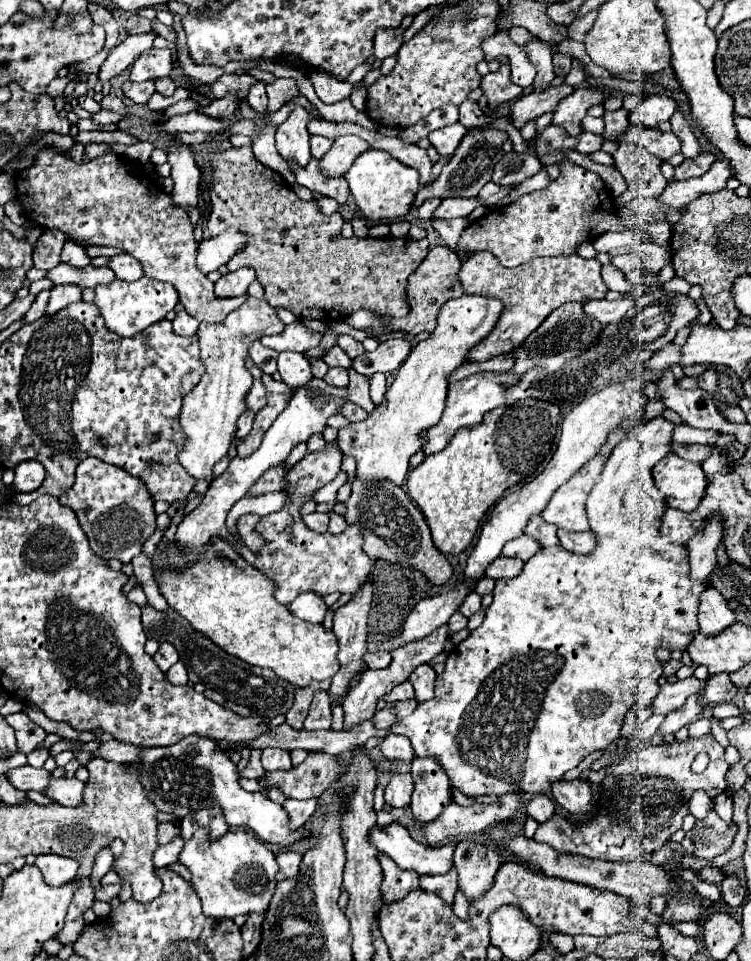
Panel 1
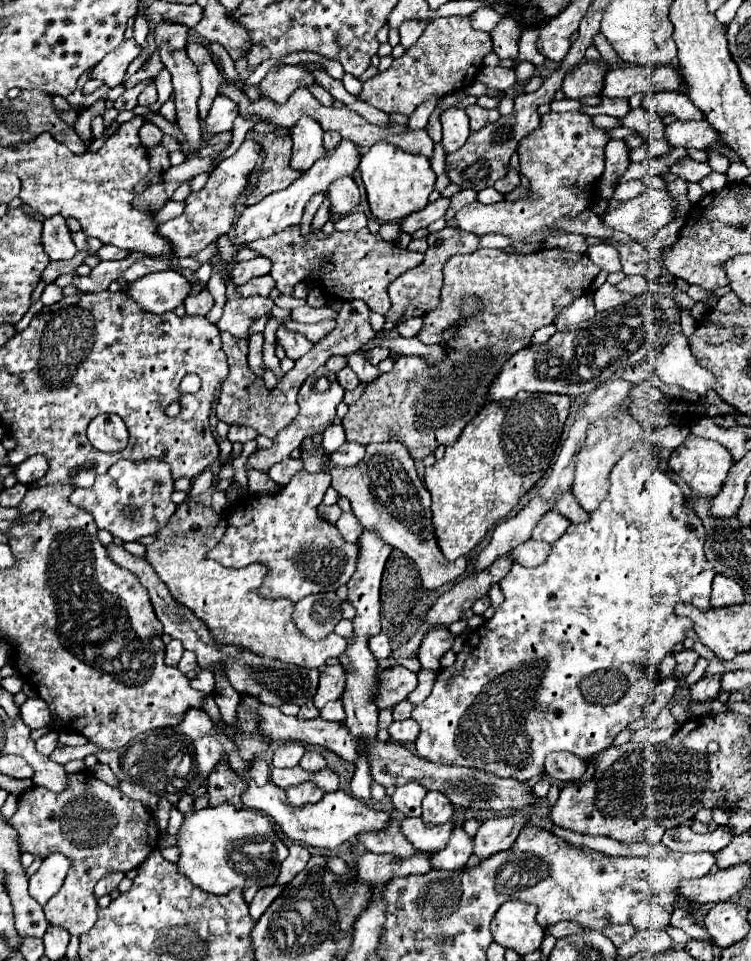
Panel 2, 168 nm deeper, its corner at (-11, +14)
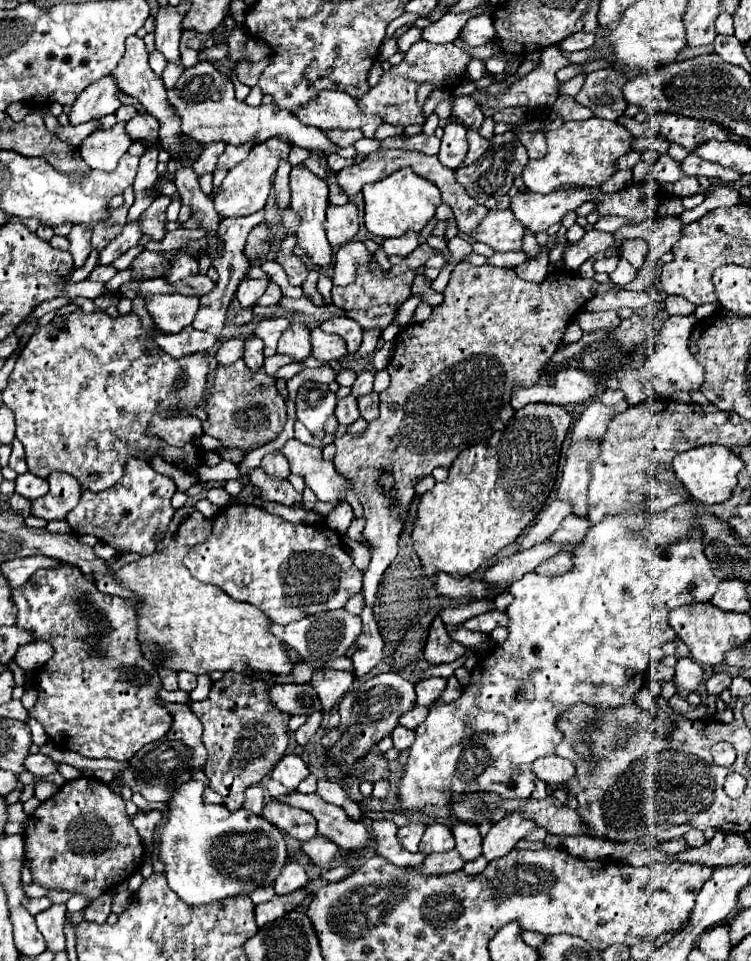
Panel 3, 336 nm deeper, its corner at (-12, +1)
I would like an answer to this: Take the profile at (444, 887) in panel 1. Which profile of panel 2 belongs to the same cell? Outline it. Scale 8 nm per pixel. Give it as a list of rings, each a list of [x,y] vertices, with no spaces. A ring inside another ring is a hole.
[[[455,826],[447,846],[433,854],[431,862],[437,870],[461,870],[469,856],[473,854],[473,838],[463,830],[463,826]]]

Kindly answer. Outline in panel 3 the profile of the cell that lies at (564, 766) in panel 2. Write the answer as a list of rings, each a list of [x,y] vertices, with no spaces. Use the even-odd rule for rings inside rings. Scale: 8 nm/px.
[[[558,755],[536,759],[536,763],[532,767],[536,771],[536,777],[540,781],[548,783],[548,785],[566,783],[566,781],[570,781],[576,775],[576,767],[568,759],[562,759]]]

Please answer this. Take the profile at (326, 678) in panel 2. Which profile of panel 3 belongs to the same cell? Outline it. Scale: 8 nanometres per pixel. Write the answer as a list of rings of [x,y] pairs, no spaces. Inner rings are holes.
[[[320,669],[314,673],[310,685],[316,689],[320,703],[322,703],[322,711],[328,713],[346,691],[350,691],[354,683],[352,673],[348,671],[334,671],[334,669]]]

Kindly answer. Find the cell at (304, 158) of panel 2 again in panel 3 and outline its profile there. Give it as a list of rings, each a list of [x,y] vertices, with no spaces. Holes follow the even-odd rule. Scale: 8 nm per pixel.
[[[304,163],[292,167],[290,171],[290,189],[292,189],[292,203],[290,207],[294,211],[298,211],[298,215],[302,217],[302,225],[300,231],[296,233],[298,237],[298,245],[312,257],[312,261],[318,267],[328,267],[330,265],[330,243],[326,239],[326,207],[328,207],[328,185],[322,177],[314,175]]]

